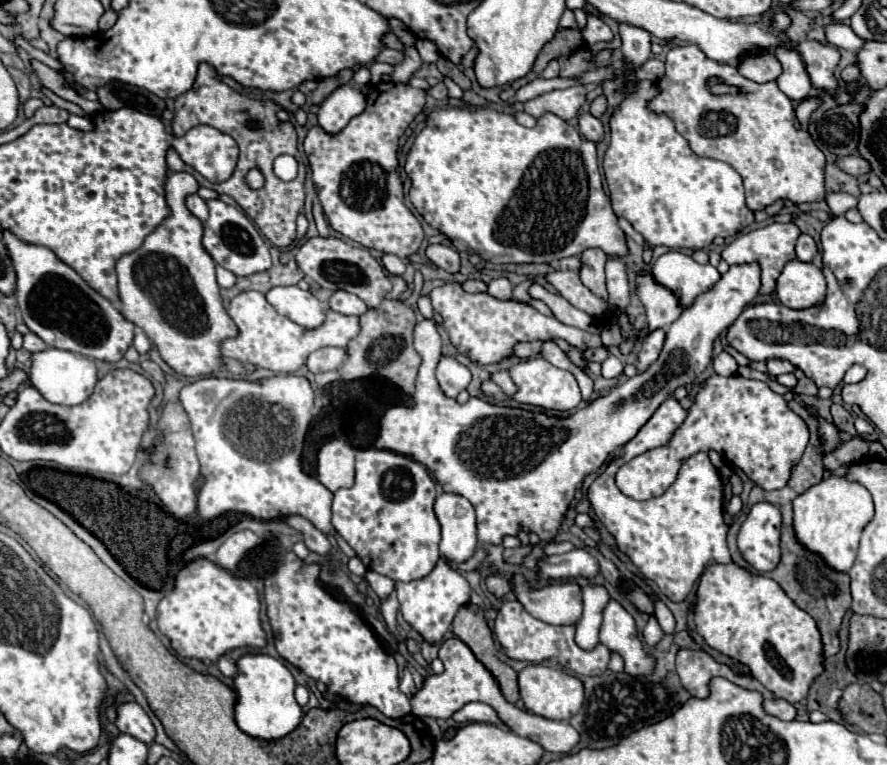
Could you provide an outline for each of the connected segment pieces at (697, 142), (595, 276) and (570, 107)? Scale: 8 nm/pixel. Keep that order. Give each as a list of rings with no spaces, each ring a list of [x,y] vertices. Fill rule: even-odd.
[[[682,45],[668,51],[666,73],[660,81],[656,81],[656,87],[660,89],[660,93],[654,99],[650,99],[648,109],[656,115],[668,115],[674,121],[676,131],[688,141],[690,149],[696,155],[718,159],[732,165],[744,179],[746,205],[750,207],[750,211],[762,211],[776,199],[790,199],[792,203],[810,203],[824,199],[824,165],[826,165],[824,153],[816,147],[808,129],[794,127],[794,105],[790,97],[778,89],[776,81],[754,83],[742,77],[736,67],[730,67],[728,63],[714,63],[714,59],[706,59],[700,47]],[[712,75],[720,77],[722,81],[728,81],[730,85],[740,87],[740,93],[720,95],[720,97],[708,93],[706,79]]]
[[[598,247],[594,249],[586,249],[582,255],[582,269],[580,269],[580,277],[584,281],[586,287],[590,287],[590,291],[594,291],[594,295],[602,297],[604,301],[608,301],[608,291],[606,291],[606,277],[604,277],[604,265],[608,261],[606,253]]]
[[[574,85],[564,91],[550,91],[550,93],[544,93],[536,99],[532,99],[532,101],[526,101],[524,111],[536,119],[540,119],[546,113],[554,113],[560,119],[570,121],[578,115],[584,101],[586,101],[586,87]]]

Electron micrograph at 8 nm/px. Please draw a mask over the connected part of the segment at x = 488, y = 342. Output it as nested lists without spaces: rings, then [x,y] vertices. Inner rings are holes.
[[[450,281],[442,287],[432,289],[430,293],[432,307],[438,311],[444,319],[444,327],[450,335],[452,345],[466,355],[470,361],[480,365],[492,365],[500,363],[506,357],[514,355],[514,345],[526,343],[526,341],[548,341],[548,339],[564,339],[569,344],[577,346],[584,351],[588,348],[600,347],[600,337],[592,335],[588,331],[580,331],[576,327],[566,327],[564,323],[558,323],[554,317],[544,317],[528,303],[520,303],[514,299],[494,299],[488,293],[466,293],[460,283]]]

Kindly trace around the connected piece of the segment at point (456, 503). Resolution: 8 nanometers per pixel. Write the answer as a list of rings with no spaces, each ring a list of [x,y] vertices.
[[[440,493],[434,503],[434,513],[442,527],[440,553],[454,563],[472,557],[476,549],[476,515],[472,503],[454,493]]]

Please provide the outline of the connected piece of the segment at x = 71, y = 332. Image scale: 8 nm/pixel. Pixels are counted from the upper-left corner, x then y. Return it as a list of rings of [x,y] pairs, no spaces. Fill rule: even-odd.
[[[4,231],[16,269],[16,299],[22,319],[46,345],[74,351],[90,359],[120,361],[132,345],[134,323],[130,323],[106,297],[98,295],[72,267],[62,263],[48,247],[28,245]]]

